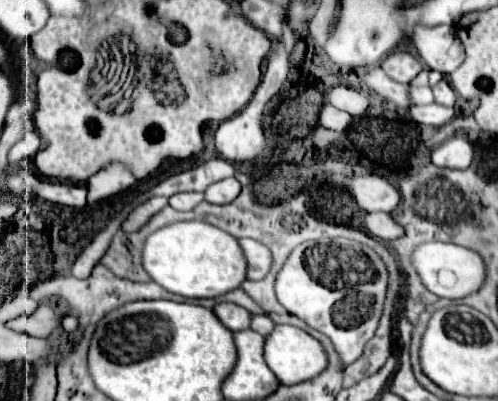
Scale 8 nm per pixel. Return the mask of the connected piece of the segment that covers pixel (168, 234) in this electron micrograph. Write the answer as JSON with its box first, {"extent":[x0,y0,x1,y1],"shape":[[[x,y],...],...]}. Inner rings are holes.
{"extent":[143,222,247,298],"shape":[[[175,222],[153,232],[143,246],[143,266],[157,284],[183,298],[217,298],[247,280],[247,260],[239,240],[205,222]]]}

